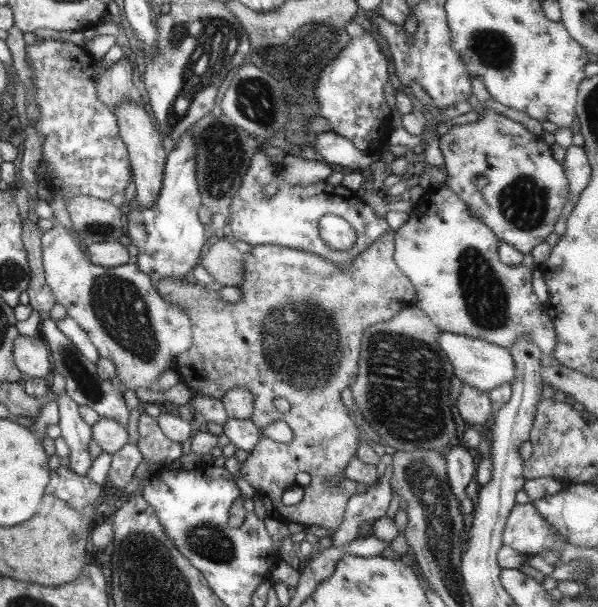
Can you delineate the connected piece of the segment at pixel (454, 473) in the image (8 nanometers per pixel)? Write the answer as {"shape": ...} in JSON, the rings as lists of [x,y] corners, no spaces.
{"shape":[[[463,445],[452,446],[444,457],[446,458],[447,480],[452,495],[455,495],[455,500],[459,504],[459,513],[465,518],[470,517],[474,512],[474,505],[466,497],[464,490],[475,474],[473,458]]]}

